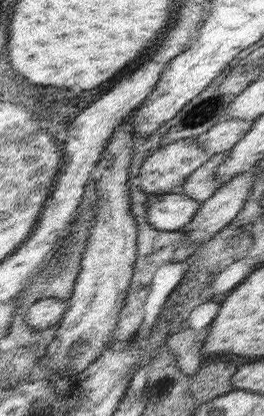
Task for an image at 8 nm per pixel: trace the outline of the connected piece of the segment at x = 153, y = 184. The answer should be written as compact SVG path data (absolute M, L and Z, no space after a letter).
M203 137L187 138L158 147L141 164L140 187L147 194L166 194L185 185L187 177L209 157L203 148Z

